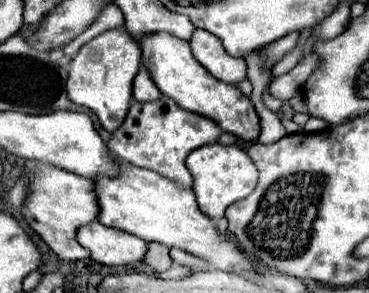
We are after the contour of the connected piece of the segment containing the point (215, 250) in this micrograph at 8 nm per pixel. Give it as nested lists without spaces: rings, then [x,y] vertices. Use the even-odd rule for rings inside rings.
[[[118,157],[116,163],[120,163],[120,171],[124,171],[120,179],[94,179],[98,195],[98,221],[102,225],[122,229],[144,241],[184,249],[196,257],[206,259],[214,269],[220,271],[238,271],[250,275],[254,273],[252,261],[246,259],[246,255],[240,253],[232,241],[222,239],[212,219],[208,219],[198,209],[192,189],[182,189],[174,181],[164,179],[154,171],[132,167]]]

